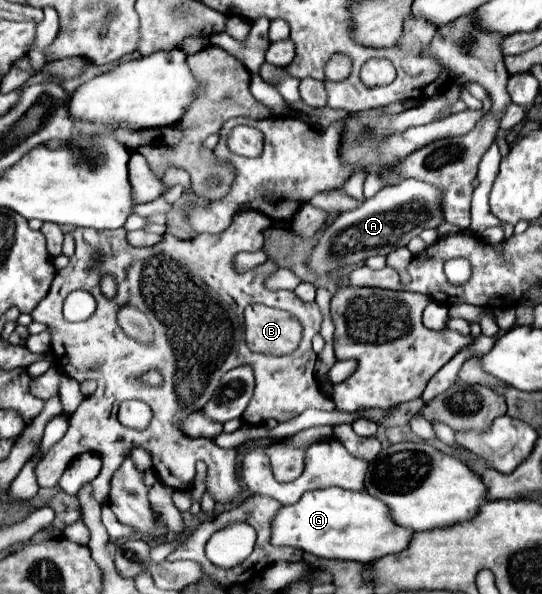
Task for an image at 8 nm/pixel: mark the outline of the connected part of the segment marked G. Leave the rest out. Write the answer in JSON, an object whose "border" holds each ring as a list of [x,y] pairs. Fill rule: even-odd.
{"border":[[[324,488],[304,492],[296,504],[282,506],[272,518],[270,542],[274,546],[300,548],[318,558],[340,558],[366,564],[390,552],[404,550],[412,534],[412,530],[392,524],[388,508],[384,508],[380,500],[368,496],[368,492]]]}

